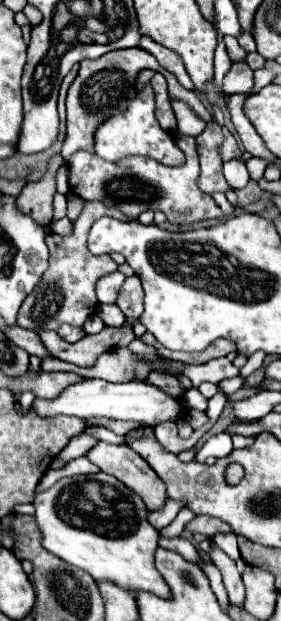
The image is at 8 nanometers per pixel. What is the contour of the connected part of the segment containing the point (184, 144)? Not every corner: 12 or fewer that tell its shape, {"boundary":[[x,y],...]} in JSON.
{"boundary":[[174,134],[186,162],[144,156],[68,160],[70,190],[136,220],[172,224],[222,218],[200,192],[196,140]]}

